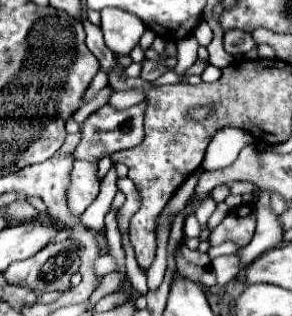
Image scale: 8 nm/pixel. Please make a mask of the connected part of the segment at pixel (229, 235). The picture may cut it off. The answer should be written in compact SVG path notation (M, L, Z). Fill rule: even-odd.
M239 205L229 211L229 215L211 231L209 243L217 247L225 241L233 241L239 247L245 247L255 231L255 207L253 205Z

